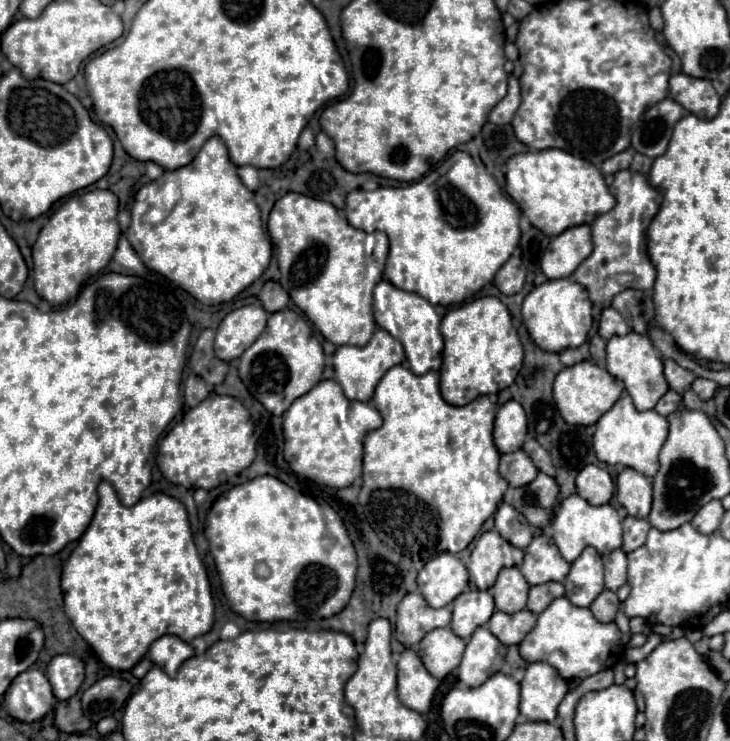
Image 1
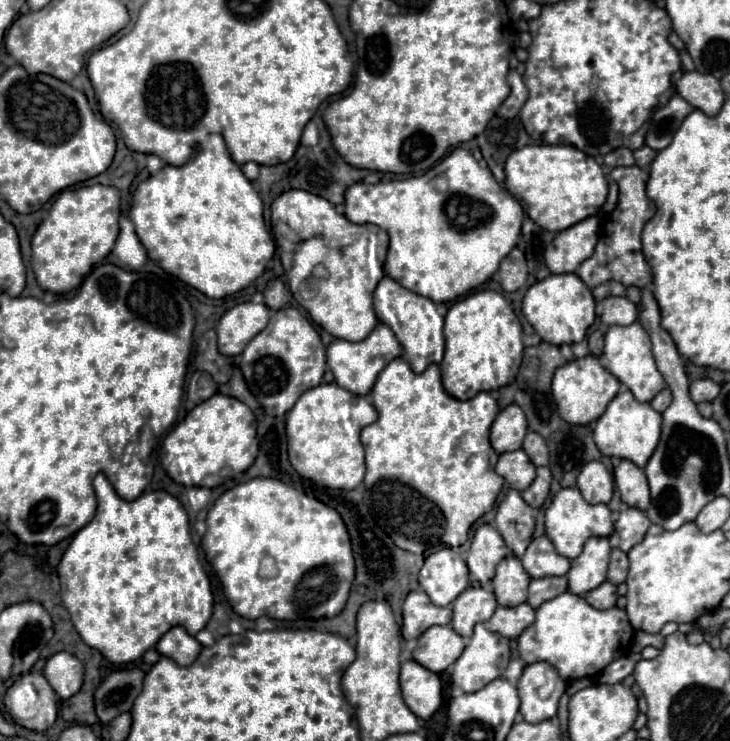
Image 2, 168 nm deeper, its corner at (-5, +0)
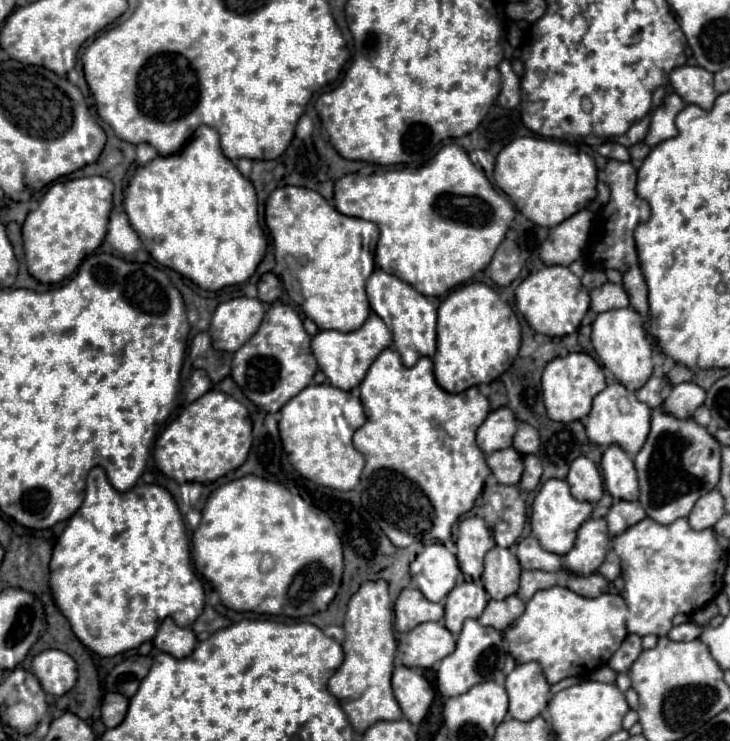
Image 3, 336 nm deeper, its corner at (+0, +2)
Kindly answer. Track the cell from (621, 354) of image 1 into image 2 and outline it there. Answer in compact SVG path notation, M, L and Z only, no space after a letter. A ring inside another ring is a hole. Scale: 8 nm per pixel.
M633 322L629 326L609 326L609 330L605 332L603 356L607 360L607 370L621 384L625 384L637 400L649 402L657 392L661 392L661 388L665 388L663 376L655 366L655 358L651 352L651 340L639 322Z

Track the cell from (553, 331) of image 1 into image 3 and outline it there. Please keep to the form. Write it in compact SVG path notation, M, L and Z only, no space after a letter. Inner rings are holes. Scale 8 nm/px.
M548 266L536 274L530 274L516 288L516 306L518 306L518 312L526 318L526 322L536 332L554 338L554 336L568 336L576 332L576 328L580 326L590 306L590 296L588 296L588 290L582 286L580 278L574 276L568 268Z

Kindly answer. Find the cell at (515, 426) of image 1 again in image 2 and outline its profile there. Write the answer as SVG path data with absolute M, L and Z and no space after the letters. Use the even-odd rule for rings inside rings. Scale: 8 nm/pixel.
M517 404L507 406L499 412L491 424L491 446L497 454L519 450L527 434L527 420Z

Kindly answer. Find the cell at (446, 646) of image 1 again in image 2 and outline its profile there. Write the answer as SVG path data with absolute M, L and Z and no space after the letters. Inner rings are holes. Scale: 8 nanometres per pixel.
M449 624L431 626L417 638L413 660L429 668L431 672L439 674L447 666L451 666L457 660L457 656L461 656L463 648L465 648L463 638L457 632L453 632Z

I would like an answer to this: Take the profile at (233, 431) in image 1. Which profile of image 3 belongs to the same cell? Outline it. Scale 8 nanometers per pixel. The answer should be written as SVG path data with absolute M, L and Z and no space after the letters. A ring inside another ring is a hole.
M210 390L188 404L154 444L154 462L160 472L178 484L210 482L244 464L252 447L252 422L244 404L232 396Z

